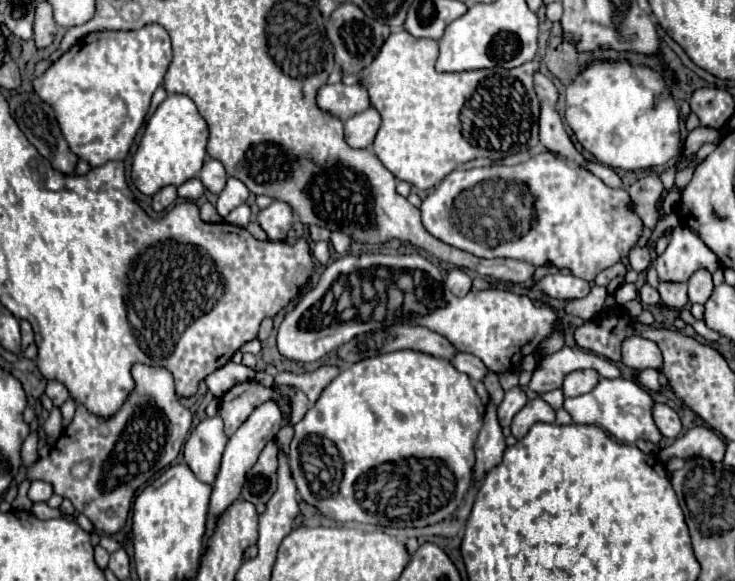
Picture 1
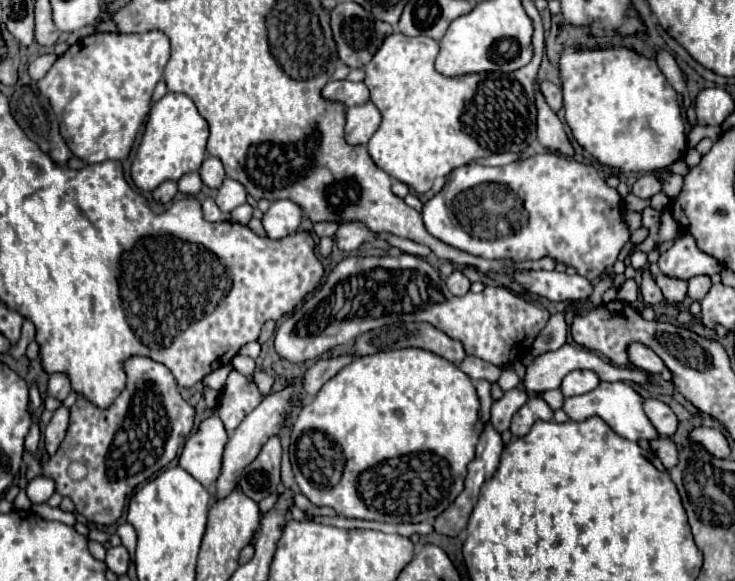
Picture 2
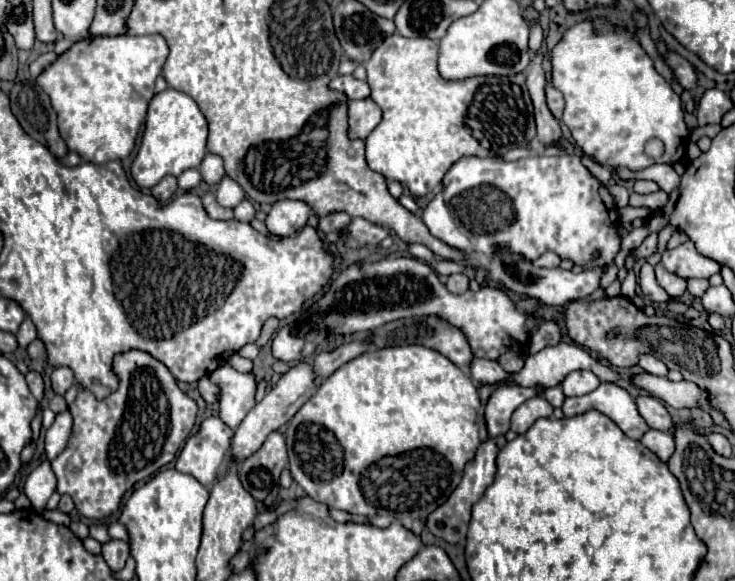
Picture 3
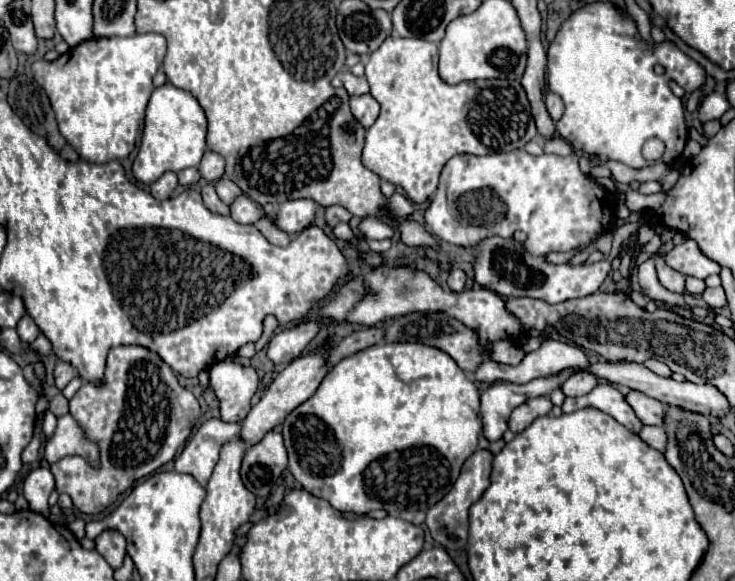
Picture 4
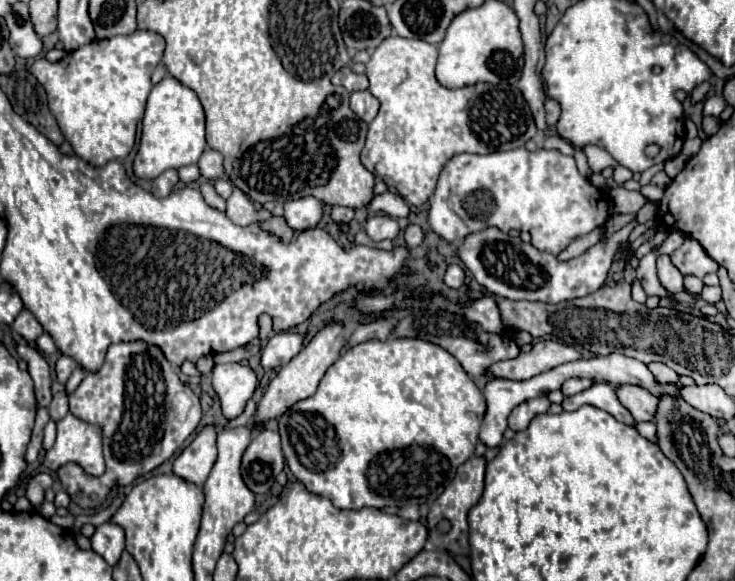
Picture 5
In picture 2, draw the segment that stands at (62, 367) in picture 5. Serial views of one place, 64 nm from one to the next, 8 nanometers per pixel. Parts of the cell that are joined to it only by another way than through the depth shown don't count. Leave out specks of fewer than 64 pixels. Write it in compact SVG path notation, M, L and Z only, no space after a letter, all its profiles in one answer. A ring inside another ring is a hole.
M52 374L50 376L50 382L48 382L48 396L54 396L56 400L64 400L68 394L72 392L70 388L70 382L64 374Z

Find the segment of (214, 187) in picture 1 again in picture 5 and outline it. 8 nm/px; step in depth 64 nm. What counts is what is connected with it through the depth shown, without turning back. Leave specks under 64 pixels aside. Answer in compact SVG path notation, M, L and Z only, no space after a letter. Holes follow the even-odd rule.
M206 148L204 154L200 156L198 168L200 168L200 174L202 174L206 180L218 180L218 178L224 176L222 156L220 156L220 152L210 150L210 148Z

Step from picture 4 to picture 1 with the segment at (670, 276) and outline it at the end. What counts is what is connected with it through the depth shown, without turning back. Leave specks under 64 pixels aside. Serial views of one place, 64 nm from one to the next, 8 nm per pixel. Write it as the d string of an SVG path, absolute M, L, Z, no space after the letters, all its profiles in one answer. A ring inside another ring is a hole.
M660 282L658 284L658 292L662 298L662 304L668 308L676 308L682 310L688 302L688 294L686 294L686 284L674 284L674 282Z

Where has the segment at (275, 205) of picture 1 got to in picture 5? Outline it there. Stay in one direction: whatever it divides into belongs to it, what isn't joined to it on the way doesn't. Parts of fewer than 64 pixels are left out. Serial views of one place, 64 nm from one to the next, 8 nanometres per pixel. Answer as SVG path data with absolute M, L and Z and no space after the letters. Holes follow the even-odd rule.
M312 196L290 200L284 204L284 220L296 232L314 228L320 222L320 218L322 218L322 202Z

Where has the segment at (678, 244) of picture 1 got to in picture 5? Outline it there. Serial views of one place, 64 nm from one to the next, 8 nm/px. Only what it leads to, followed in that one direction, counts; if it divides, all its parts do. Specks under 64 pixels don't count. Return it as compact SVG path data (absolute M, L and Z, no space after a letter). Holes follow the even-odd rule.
M686 238L684 244L678 250L674 250L670 254L670 260L682 274L692 274L692 276L704 278L710 272L718 272L718 264L692 238Z

